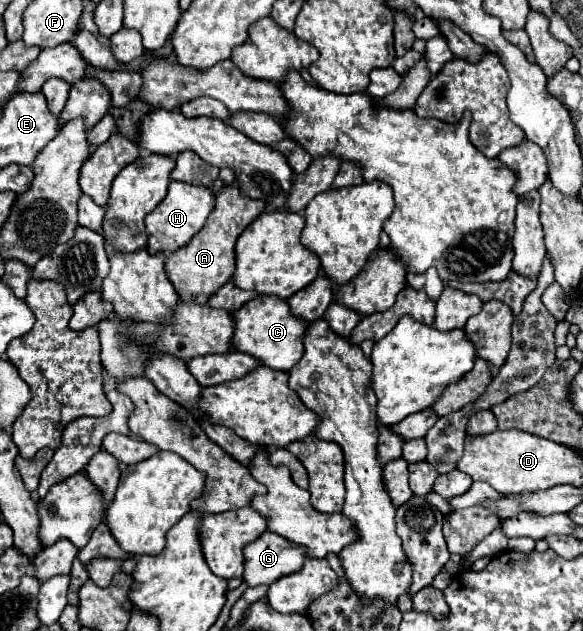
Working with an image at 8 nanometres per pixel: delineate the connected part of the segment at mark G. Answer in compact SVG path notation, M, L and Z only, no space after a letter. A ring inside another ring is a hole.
M266 531L252 545L246 545L244 559L244 581L256 587L272 585L280 577L298 573L310 557L306 555L306 547Z

